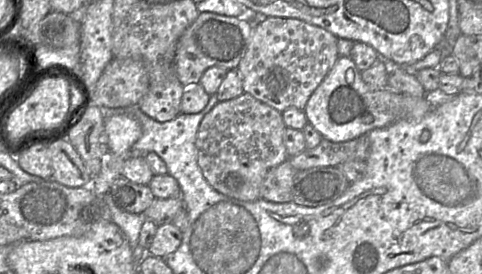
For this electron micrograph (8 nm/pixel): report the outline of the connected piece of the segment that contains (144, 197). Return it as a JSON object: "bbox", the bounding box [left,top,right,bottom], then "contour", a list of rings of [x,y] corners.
{"bbox":[109,177,155,214],"contour":[[[118,177],[109,193],[119,209],[134,214],[143,214],[155,199],[148,185],[136,184],[125,177]]]}

